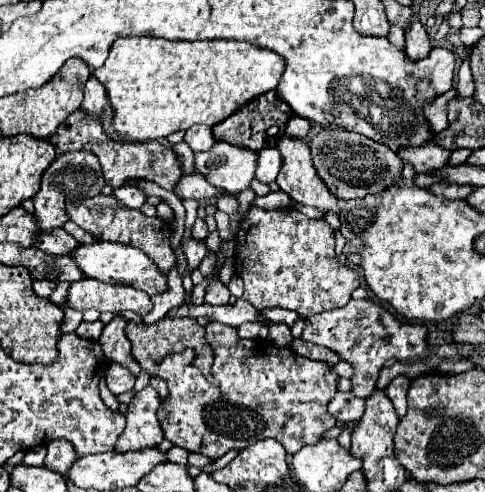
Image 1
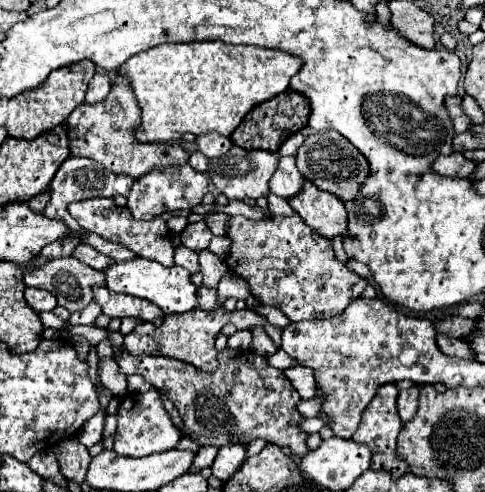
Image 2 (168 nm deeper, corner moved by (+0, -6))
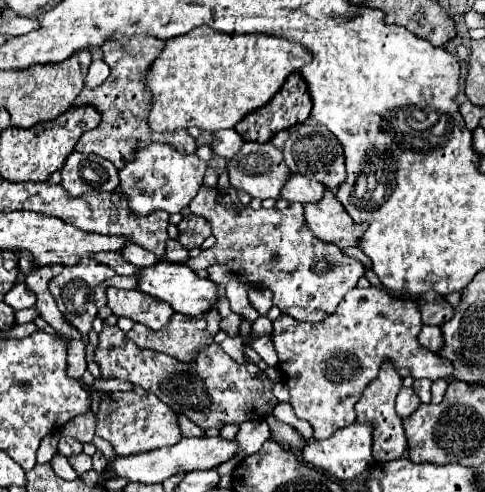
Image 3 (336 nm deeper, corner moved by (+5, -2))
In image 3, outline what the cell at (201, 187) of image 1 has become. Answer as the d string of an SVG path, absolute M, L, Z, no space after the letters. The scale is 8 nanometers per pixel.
M151 144L141 148L135 158L123 170L119 170L121 192L135 216L149 216L155 210L165 210L169 214L181 212L203 186L205 170L207 164L201 162L195 154L183 154L169 144Z

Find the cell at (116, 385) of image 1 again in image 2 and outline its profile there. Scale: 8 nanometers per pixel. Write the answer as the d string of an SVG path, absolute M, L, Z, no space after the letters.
M106 356L98 362L98 376L100 382L114 394L124 396L126 394L126 376L118 370L118 364L114 364L114 358Z

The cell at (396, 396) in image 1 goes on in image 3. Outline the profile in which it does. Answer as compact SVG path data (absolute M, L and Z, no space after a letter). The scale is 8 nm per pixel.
M401 388L401 392L397 394L397 414L401 418L407 418L409 414L413 414L419 404L421 404L421 400L413 392L413 388Z

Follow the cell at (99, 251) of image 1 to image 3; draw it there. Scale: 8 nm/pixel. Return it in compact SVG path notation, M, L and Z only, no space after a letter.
M159 260L151 266L139 268L137 272L137 290L149 296L155 296L157 300L167 302L175 312L187 314L187 316L199 316L207 312L211 306L215 306L217 300L217 288L211 280L201 280L189 266L175 264L169 260Z

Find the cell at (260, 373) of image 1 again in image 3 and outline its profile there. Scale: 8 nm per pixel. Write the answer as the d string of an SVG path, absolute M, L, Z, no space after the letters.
M105 326L99 334L95 362L99 364L103 378L123 378L135 386L141 386L143 390L153 392L161 402L169 404L175 412L185 414L203 430L221 430L229 424L239 426L251 420L265 420L279 402L273 396L275 382L263 370L259 370L257 364L235 362L219 344L211 344L209 348L201 350L195 362L183 364L167 354L141 350L127 340L125 332L121 332L117 326Z

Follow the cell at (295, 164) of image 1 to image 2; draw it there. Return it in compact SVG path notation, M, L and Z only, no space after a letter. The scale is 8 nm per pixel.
M304 180L304 188L298 196L290 198L288 204L302 216L302 220L314 228L320 236L328 240L346 236L346 208L344 202L334 194L316 188L312 182Z

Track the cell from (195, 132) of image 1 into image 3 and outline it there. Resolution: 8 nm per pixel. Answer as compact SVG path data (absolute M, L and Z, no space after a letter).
M217 130L213 132L213 142L209 146L213 154L229 158L237 154L237 148L241 148L241 144L243 144L243 138L235 130Z

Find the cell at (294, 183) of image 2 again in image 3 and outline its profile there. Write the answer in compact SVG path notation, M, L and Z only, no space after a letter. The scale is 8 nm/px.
M291 174L289 180L285 182L285 186L281 188L279 198L281 200L289 200L289 202L317 202L323 196L325 186L317 180L311 180L309 176L303 174Z

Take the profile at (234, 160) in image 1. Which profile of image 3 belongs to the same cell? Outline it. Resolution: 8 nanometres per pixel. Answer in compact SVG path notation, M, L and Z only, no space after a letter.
M245 142L239 150L239 154L235 154L233 158L227 160L225 166L227 174L229 174L229 184L235 190L243 190L247 192L251 198L277 198L281 192L281 186L285 184L285 180L289 178L289 168L283 162L283 152L279 148L275 148L273 144L259 144L259 142Z

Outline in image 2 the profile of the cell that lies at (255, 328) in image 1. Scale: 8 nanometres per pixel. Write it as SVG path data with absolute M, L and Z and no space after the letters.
M238 330L228 338L228 346L234 350L248 350L250 348L250 332L248 330Z

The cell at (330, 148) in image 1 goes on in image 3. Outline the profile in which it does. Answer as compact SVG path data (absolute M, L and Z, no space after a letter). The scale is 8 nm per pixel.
M311 118L289 130L289 140L283 146L283 156L285 156L285 164L289 166L291 172L305 174L305 176L325 184L331 192L337 192L339 186L347 178L343 146L339 144L339 140L327 128L321 128Z

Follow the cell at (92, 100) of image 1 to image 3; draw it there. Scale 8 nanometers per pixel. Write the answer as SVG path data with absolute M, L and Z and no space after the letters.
M93 60L85 78L85 86L87 88L97 88L105 82L105 78L109 76L109 66L103 60Z

